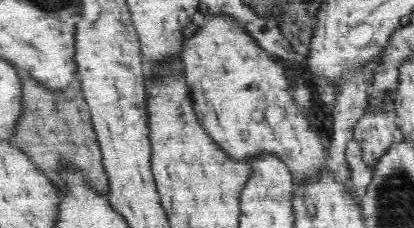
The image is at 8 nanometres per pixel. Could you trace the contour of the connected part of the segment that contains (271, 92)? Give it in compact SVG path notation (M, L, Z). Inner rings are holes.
M210 16L204 19L205 24L187 39L183 51L185 82L200 126L232 162L250 164L259 155L273 154L289 167L295 188L317 184L325 176L326 153L319 136L310 130L306 118L298 114L283 67L262 52L260 46L230 18ZM254 111L263 111L264 119L260 123L252 119Z

